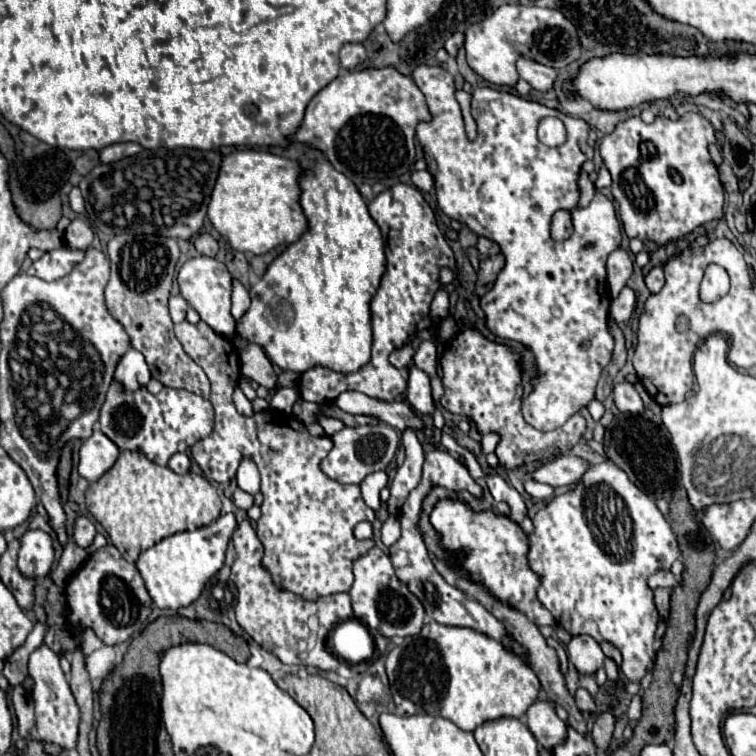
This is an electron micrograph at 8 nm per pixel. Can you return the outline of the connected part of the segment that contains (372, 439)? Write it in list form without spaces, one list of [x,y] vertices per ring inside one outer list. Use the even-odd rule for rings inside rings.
[[[363,425],[363,427],[345,427],[339,433],[333,435],[333,449],[331,453],[321,461],[321,471],[339,481],[339,483],[361,483],[369,473],[381,471],[389,465],[389,461],[395,457],[395,451],[399,447],[399,435],[389,425]]]

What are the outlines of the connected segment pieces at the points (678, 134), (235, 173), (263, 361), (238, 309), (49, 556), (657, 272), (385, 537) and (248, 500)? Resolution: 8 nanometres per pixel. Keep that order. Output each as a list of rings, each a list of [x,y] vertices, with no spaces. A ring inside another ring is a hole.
[[[685,113],[679,119],[671,121],[657,117],[653,123],[643,123],[639,117],[631,117],[617,125],[617,129],[603,137],[599,153],[613,177],[613,197],[619,203],[619,217],[629,239],[637,237],[641,241],[655,241],[657,245],[667,245],[671,241],[683,239],[693,229],[707,221],[723,219],[725,191],[719,181],[717,167],[709,155],[709,143],[717,143],[713,125],[699,113]]]
[[[241,149],[223,157],[215,187],[211,191],[209,221],[227,239],[231,249],[241,253],[265,255],[277,245],[295,243],[303,235],[303,231],[307,229],[307,219],[301,211],[301,205],[297,203],[299,201],[299,185],[297,185],[299,171],[301,167],[295,161],[277,157],[267,151],[257,151],[257,149]]]
[[[251,345],[251,349],[245,349],[243,353],[239,353],[241,357],[241,373],[251,377],[253,381],[257,381],[259,385],[267,387],[267,389],[275,389],[277,383],[277,375],[273,371],[273,365],[269,361],[269,357],[265,355],[265,351],[259,345]]]
[[[233,279],[233,309],[231,309],[231,315],[235,317],[235,321],[239,321],[247,313],[249,305],[251,305],[251,299],[249,299],[247,289],[237,279]]]
[[[29,529],[21,537],[19,569],[27,577],[45,577],[53,565],[53,539],[41,529]]]
[[[653,267],[647,273],[647,277],[645,277],[645,285],[649,287],[651,293],[659,293],[663,289],[663,285],[665,285],[665,273],[663,273],[663,269],[661,267]]]
[[[389,515],[389,519],[383,523],[381,527],[381,541],[385,547],[391,547],[401,535],[401,527],[399,527],[399,519],[395,515]]]
[[[237,489],[237,491],[233,493],[233,503],[235,503],[237,509],[249,509],[249,507],[253,505],[253,497],[247,495],[247,493],[243,493],[241,489]]]

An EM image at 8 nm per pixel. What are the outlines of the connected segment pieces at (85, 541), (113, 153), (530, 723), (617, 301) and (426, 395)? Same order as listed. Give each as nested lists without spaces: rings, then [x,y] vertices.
[[[79,515],[75,519],[75,525],[73,525],[73,539],[75,539],[75,543],[85,549],[85,547],[89,547],[93,543],[95,535],[97,535],[97,531],[95,531],[95,525],[91,523],[91,519],[85,517],[85,515]]]
[[[115,143],[115,145],[105,147],[99,153],[99,159],[101,159],[101,163],[115,163],[115,161],[121,161],[123,157],[131,157],[139,151],[141,151],[141,145],[137,145],[137,143]]]
[[[535,701],[527,713],[525,713],[525,723],[537,743],[545,749],[553,749],[563,741],[565,733],[565,723],[557,717],[555,705],[551,701]]]
[[[625,285],[625,287],[621,289],[619,297],[615,297],[615,299],[611,301],[611,311],[609,311],[609,313],[611,313],[611,317],[613,317],[617,323],[625,323],[625,321],[631,319],[633,309],[635,309],[635,291],[633,291],[629,285]]]
[[[415,365],[409,367],[409,387],[407,387],[407,401],[413,405],[413,409],[421,415],[433,417],[437,405],[433,401],[431,383],[425,371],[417,369]]]

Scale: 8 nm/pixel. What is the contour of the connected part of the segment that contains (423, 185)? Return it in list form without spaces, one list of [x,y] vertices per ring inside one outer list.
[[[415,171],[411,175],[411,179],[413,179],[415,187],[421,191],[431,191],[431,187],[433,187],[433,177],[429,171]]]

